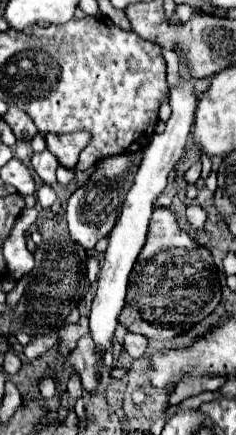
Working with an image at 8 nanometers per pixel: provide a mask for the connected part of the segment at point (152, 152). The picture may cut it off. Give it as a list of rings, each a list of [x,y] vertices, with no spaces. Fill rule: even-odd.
[[[181,80],[181,84],[177,88],[169,90],[169,104],[173,108],[173,116],[167,120],[167,130],[163,134],[155,134],[151,138],[151,142],[147,144],[147,148],[143,150],[145,156],[139,164],[133,186],[125,196],[125,202],[121,206],[121,214],[119,214],[119,218],[109,234],[109,246],[103,254],[103,264],[101,264],[101,272],[99,272],[99,280],[97,280],[97,296],[93,300],[91,318],[89,318],[91,336],[101,350],[109,348],[109,340],[113,338],[113,332],[117,328],[117,316],[123,310],[129,274],[133,270],[133,264],[135,264],[141,248],[145,246],[155,200],[163,192],[169,172],[175,168],[177,160],[181,158],[189,130],[193,126],[193,114],[195,114],[197,100],[195,100],[195,92],[193,92],[193,86],[189,80]]]

